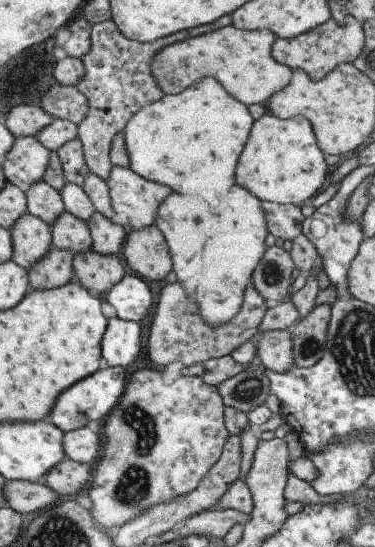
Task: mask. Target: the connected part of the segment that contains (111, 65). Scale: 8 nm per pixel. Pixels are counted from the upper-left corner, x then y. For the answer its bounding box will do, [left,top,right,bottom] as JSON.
[75,16,230,182]

